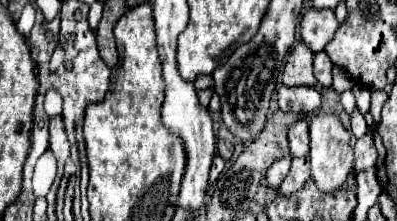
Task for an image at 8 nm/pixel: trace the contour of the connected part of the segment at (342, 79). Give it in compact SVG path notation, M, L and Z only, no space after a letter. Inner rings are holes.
M334 67L334 83L332 83L332 87L334 87L336 93L344 93L344 91L354 87L354 79L348 75L346 69Z

